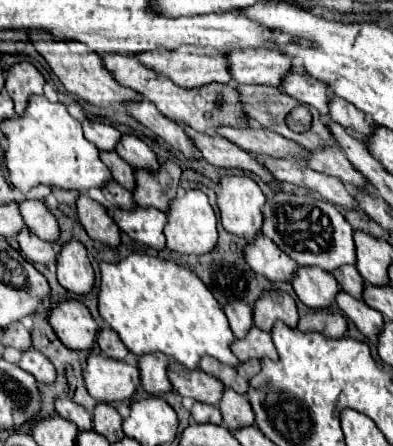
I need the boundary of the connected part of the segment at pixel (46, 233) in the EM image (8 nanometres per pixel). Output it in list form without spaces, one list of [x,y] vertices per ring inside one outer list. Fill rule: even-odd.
[[[25,200],[23,204],[19,204],[19,210],[21,210],[21,216],[25,218],[27,228],[35,236],[39,236],[41,240],[47,240],[47,242],[59,240],[59,236],[61,236],[59,224],[57,224],[57,220],[53,218],[53,214],[47,210],[47,206],[43,202]]]

